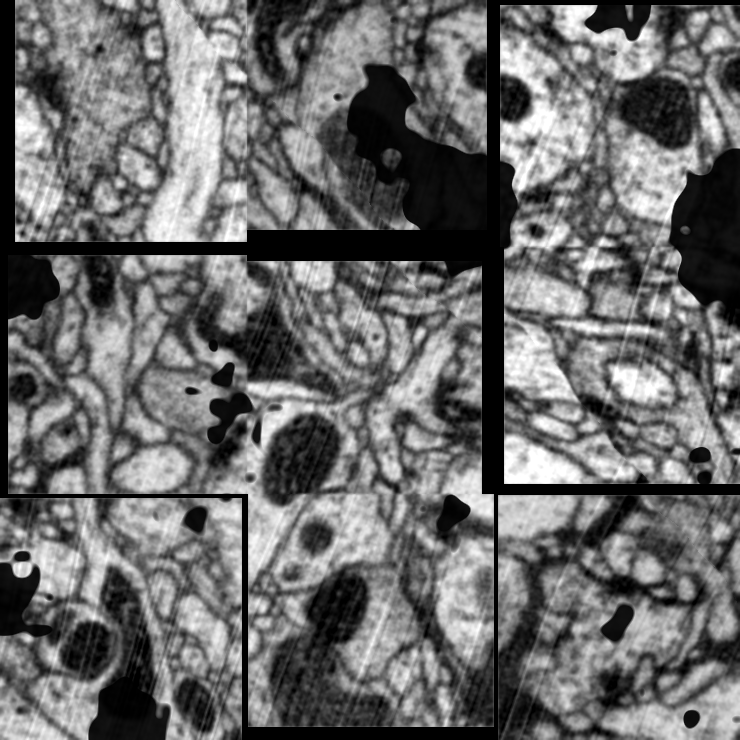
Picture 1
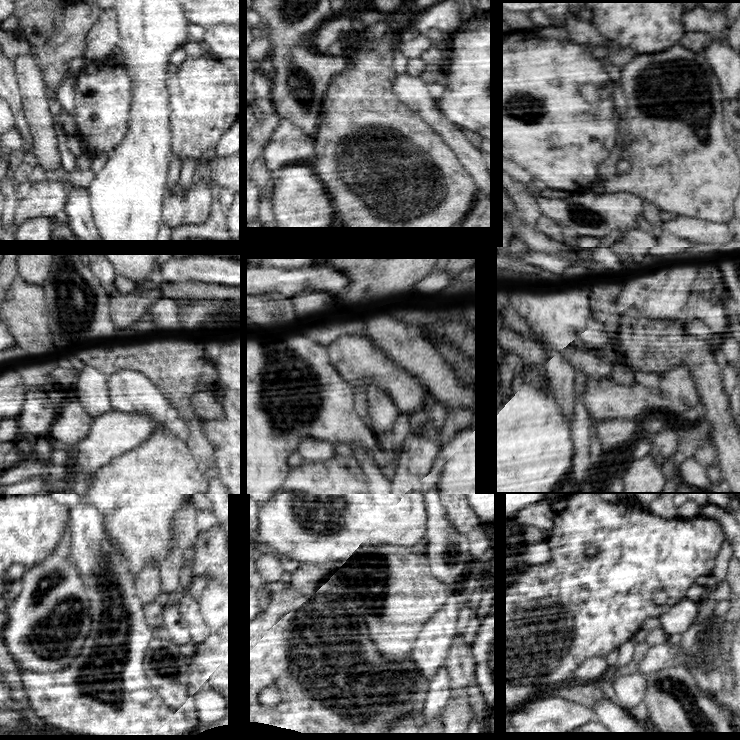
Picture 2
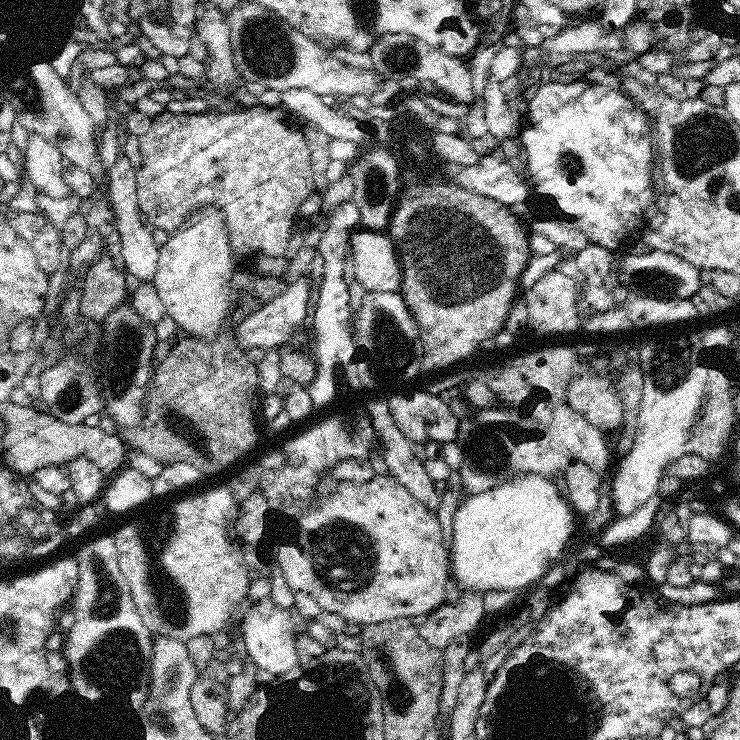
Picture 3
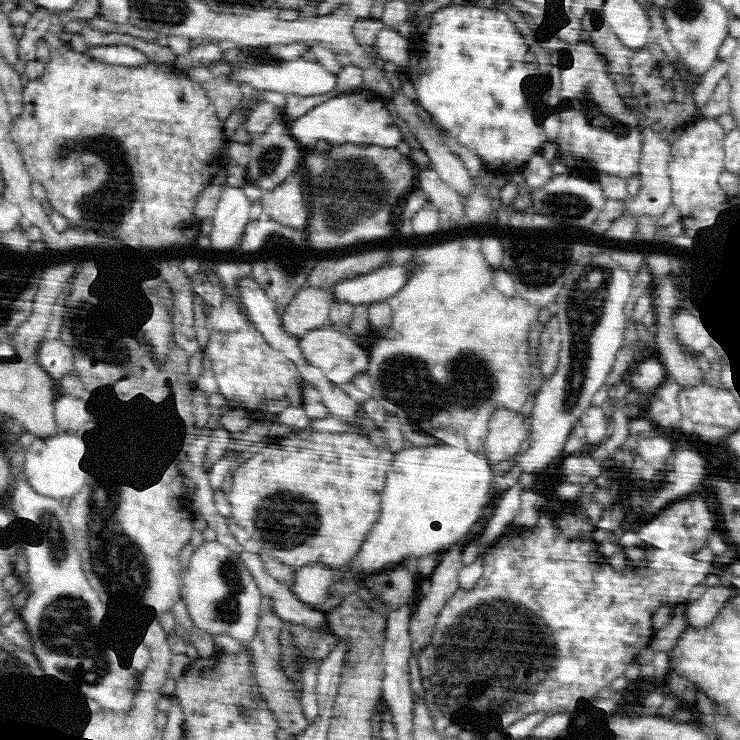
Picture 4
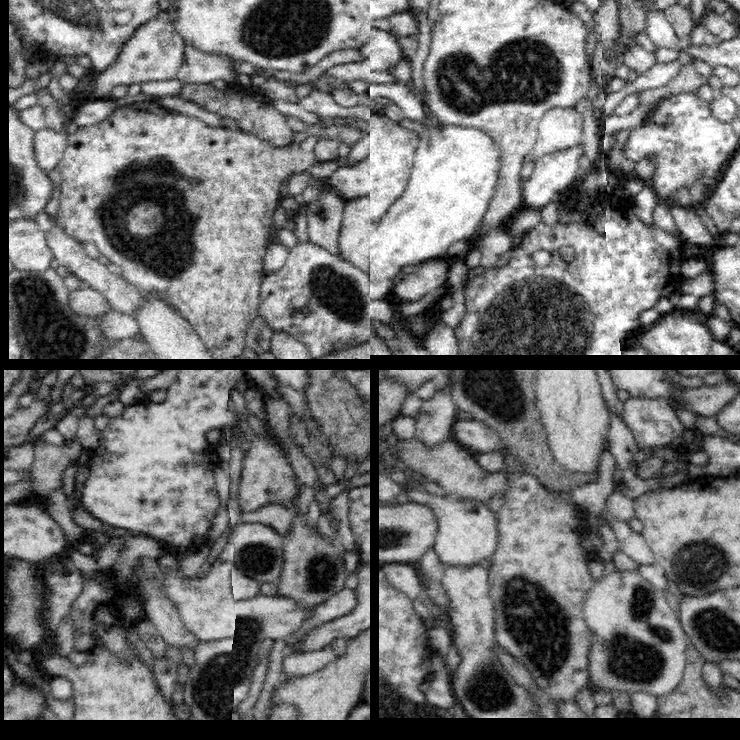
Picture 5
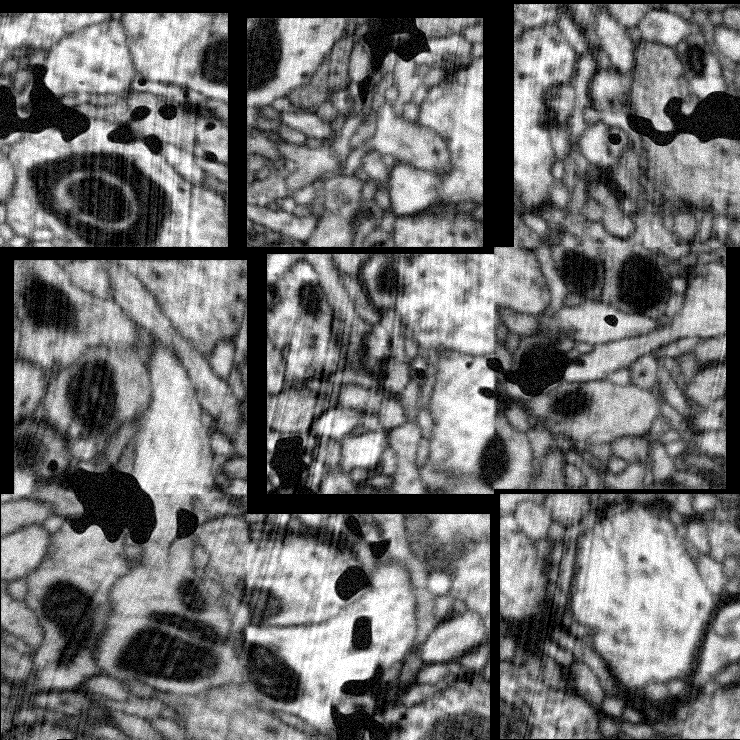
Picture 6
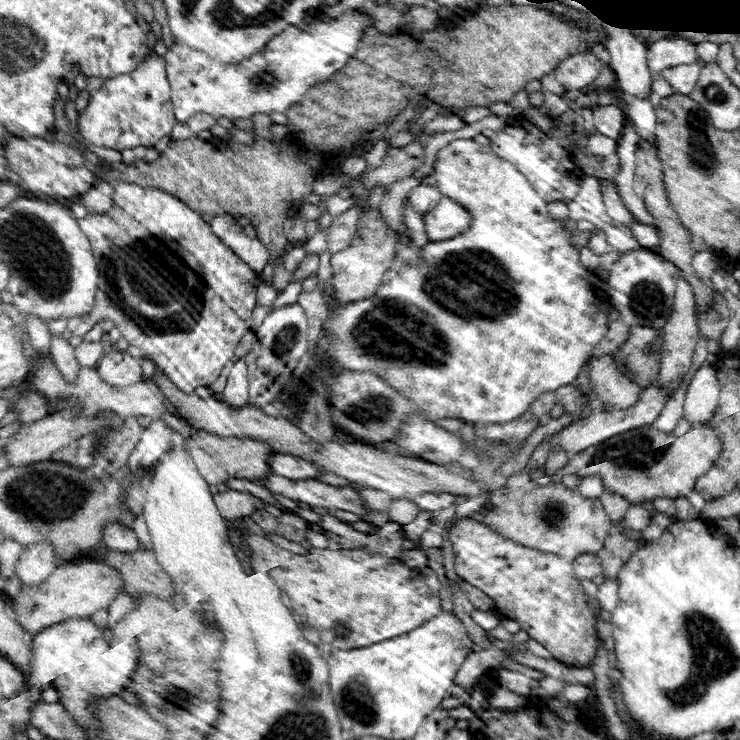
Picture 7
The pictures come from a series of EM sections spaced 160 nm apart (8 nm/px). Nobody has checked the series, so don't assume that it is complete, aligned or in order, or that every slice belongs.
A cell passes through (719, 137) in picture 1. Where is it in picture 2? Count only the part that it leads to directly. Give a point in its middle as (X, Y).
(727, 63)

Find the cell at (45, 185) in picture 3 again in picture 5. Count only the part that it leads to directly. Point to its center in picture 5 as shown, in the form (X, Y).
(24, 243)

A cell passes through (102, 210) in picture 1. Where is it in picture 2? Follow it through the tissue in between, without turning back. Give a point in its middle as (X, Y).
(36, 110)

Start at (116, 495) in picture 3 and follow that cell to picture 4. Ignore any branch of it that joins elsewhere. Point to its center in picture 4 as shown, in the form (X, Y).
(71, 413)

